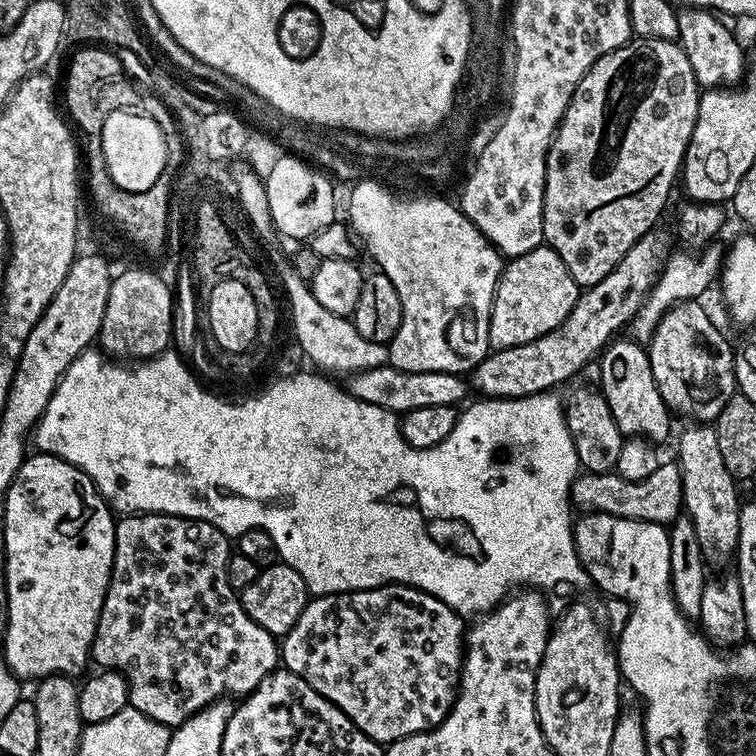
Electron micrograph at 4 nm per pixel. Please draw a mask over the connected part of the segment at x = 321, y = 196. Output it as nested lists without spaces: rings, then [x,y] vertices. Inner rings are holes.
[[[281,154],[273,172],[264,178],[266,198],[270,202],[272,227],[284,236],[304,242],[330,226],[337,219],[336,192],[319,167],[307,164],[296,154]],[[312,167],[312,168],[311,168]],[[324,176],[326,177],[324,177]],[[305,239],[305,240],[304,240]]]

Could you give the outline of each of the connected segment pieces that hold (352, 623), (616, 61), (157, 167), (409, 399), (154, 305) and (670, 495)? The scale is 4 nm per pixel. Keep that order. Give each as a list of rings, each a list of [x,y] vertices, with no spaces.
[[[383,584],[380,588],[364,588],[360,592],[334,592],[320,594],[309,599],[302,610],[298,622],[282,637],[282,664],[285,669],[298,674],[318,694],[322,694],[334,706],[338,706],[360,729],[381,746],[387,746],[393,740],[401,740],[419,732],[428,732],[436,728],[450,714],[452,703],[460,687],[460,667],[464,665],[466,651],[466,624],[453,608],[446,606],[438,598],[426,594],[421,588],[411,588],[409,584]]]
[[[641,36],[633,38],[618,50],[610,50],[610,54],[602,54],[590,70],[576,84],[572,100],[568,104],[566,114],[560,120],[560,127],[556,129],[556,137],[548,147],[548,161],[546,162],[546,178],[544,179],[544,244],[552,248],[558,258],[570,270],[574,282],[581,289],[592,288],[606,274],[610,274],[622,262],[622,258],[636,245],[639,240],[657,227],[656,219],[664,212],[668,204],[668,195],[672,187],[677,187],[678,177],[682,172],[684,155],[690,142],[690,134],[694,130],[696,111],[700,101],[702,89],[694,78],[694,69],[690,66],[690,58],[686,58],[684,51],[680,49],[676,40],[659,40],[653,36]]]
[[[115,112],[106,118],[99,137],[102,154],[106,156],[106,170],[110,170],[110,178],[114,178],[122,190],[150,190],[150,186],[154,186],[154,182],[158,182],[160,175],[166,171],[166,133],[152,117],[145,116],[142,112]]]
[[[384,363],[377,368],[351,373],[347,377],[346,390],[362,402],[370,402],[374,406],[382,406],[382,410],[403,414],[425,406],[463,405],[464,395],[470,392],[470,384],[465,377],[464,380],[462,377],[463,375],[454,372],[407,372]]]
[[[128,268],[121,276],[120,273],[113,275],[110,298],[106,298],[106,314],[102,314],[99,347],[109,357],[119,358],[124,362],[143,362],[160,355],[169,347],[168,339],[172,336],[172,291],[170,285],[159,277],[156,270],[147,272],[144,268]]]
[[[662,462],[650,478],[641,480],[627,480],[617,472],[584,472],[573,482],[570,500],[577,509],[584,508],[580,510],[585,513],[605,512],[618,518],[668,526],[681,515],[684,503],[680,466],[675,462]]]

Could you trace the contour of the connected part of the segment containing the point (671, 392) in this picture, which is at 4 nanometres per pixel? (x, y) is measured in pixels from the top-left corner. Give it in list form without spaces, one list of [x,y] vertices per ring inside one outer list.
[[[699,299],[681,300],[672,308],[667,308],[652,331],[651,340],[647,341],[646,351],[650,358],[650,370],[654,370],[654,383],[658,386],[658,394],[662,394],[662,402],[666,402],[669,412],[677,417],[685,416],[685,421],[697,424],[712,424],[722,414],[722,406],[737,395],[736,387],[736,353],[734,344],[720,333],[712,316],[700,305]]]

